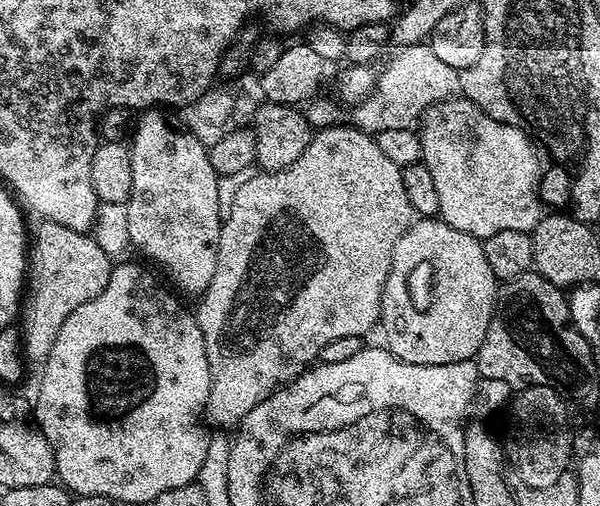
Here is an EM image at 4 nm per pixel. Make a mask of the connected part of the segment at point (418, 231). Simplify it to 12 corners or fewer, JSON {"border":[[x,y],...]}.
{"border":[[439,217],[398,237],[387,350],[475,360],[496,312],[484,244]]}

